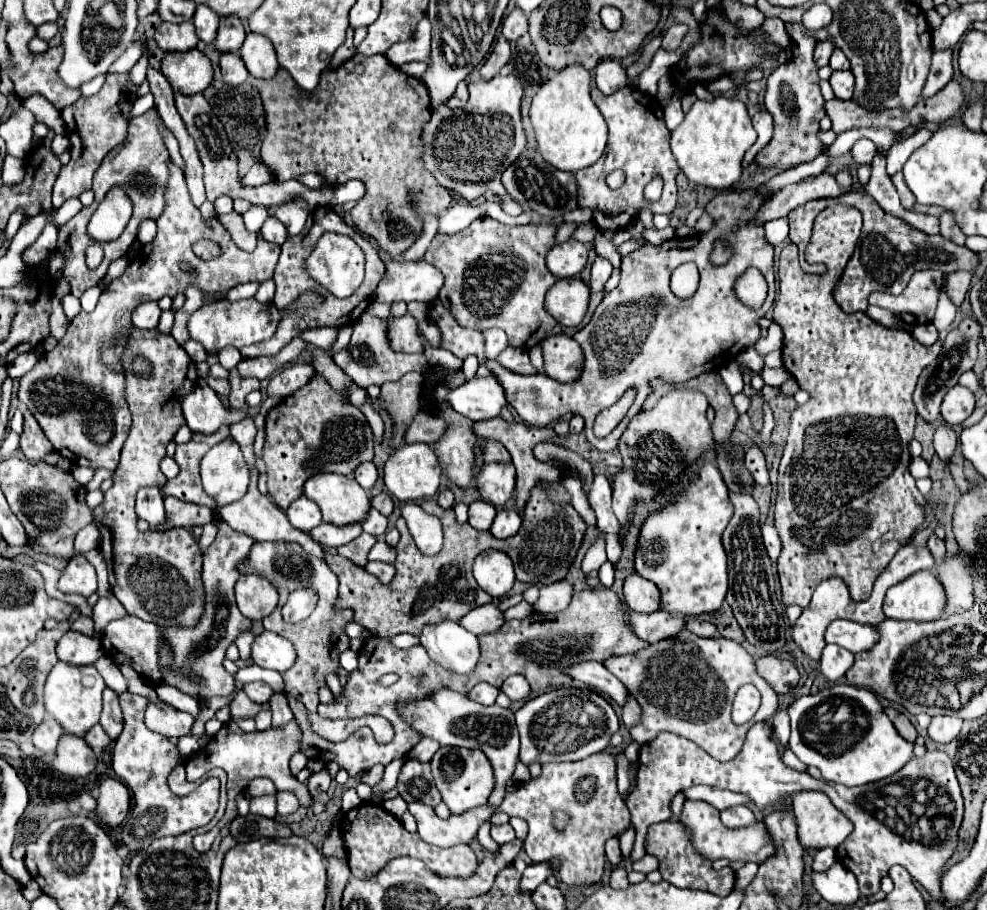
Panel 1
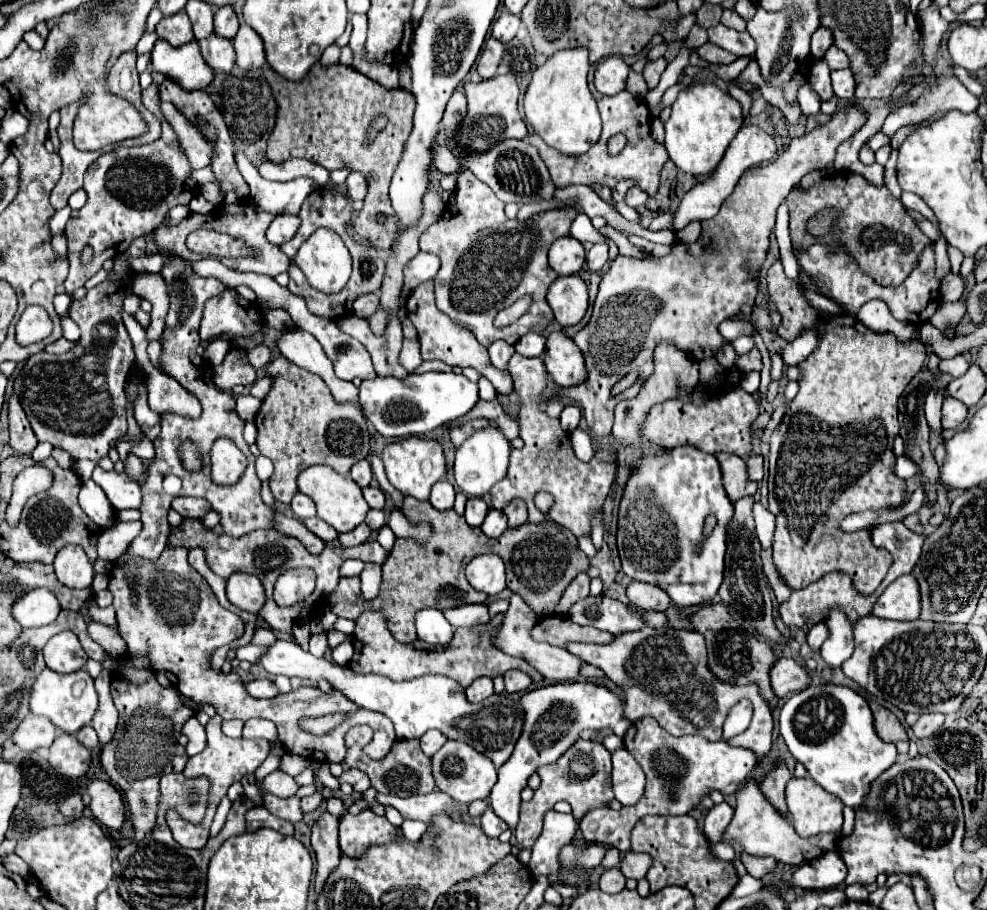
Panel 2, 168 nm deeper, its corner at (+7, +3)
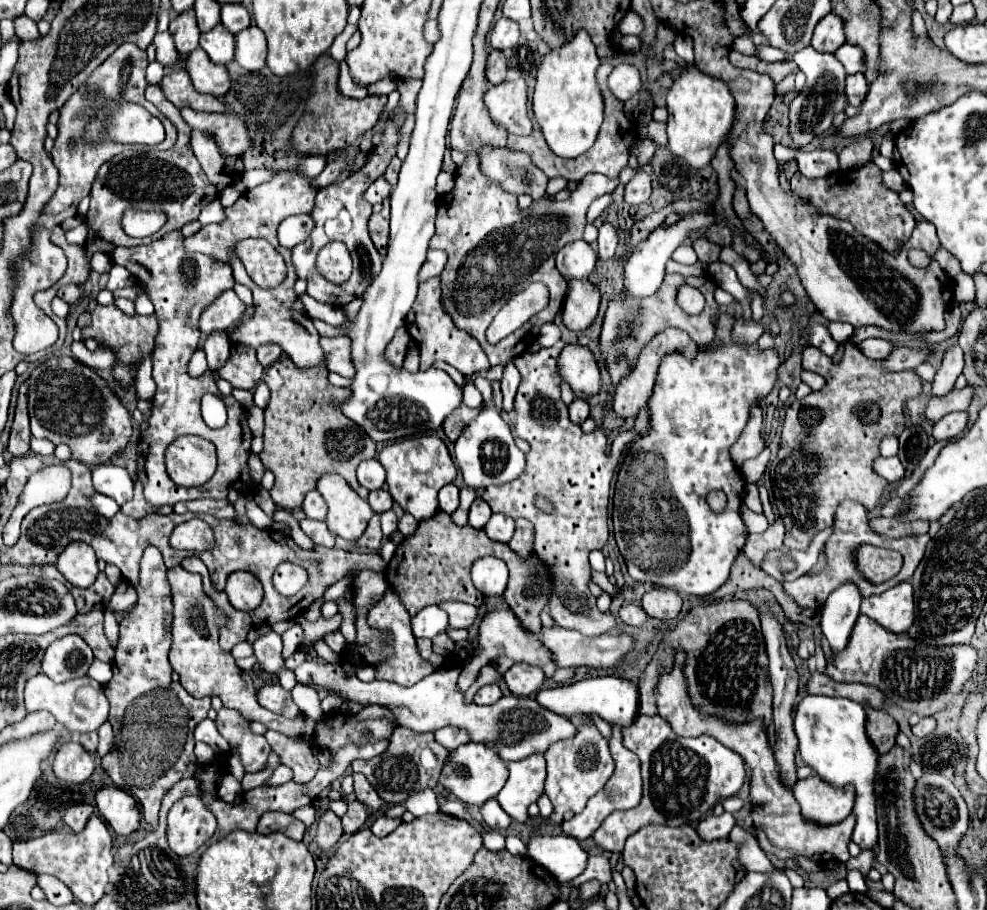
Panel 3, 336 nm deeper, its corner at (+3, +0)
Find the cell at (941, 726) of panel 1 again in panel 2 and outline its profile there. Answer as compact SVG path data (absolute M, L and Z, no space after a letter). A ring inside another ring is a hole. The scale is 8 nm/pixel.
M928 713L928 715L920 715L918 721L912 725L912 731L918 739L924 739L924 737L932 737L938 727L944 723L944 715L942 713Z

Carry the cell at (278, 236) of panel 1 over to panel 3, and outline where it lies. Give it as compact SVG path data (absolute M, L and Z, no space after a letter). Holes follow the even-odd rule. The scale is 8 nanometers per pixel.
M300 214L300 216L290 216L286 218L280 228L278 228L278 240L282 246L286 248L294 248L296 244L300 244L302 240L306 240L306 236L310 236L314 222L310 220L308 214Z

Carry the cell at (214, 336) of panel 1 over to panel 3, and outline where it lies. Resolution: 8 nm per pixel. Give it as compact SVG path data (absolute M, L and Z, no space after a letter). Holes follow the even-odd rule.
M226 290L224 294L210 304L200 316L200 330L210 336L214 332L226 332L230 326L238 324L246 312L246 304L236 296L234 290Z

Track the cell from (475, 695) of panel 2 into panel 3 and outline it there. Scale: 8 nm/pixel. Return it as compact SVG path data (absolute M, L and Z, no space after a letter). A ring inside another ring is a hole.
M488 684L488 686L482 686L482 688L476 692L474 702L476 702L476 704L494 704L494 702L500 700L500 696L502 696L502 692L500 692L498 684Z

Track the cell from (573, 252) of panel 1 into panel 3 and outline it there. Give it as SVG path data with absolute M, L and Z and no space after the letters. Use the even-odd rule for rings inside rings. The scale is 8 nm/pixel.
M576 240L566 244L558 256L556 256L556 268L558 272L570 280L570 278L588 278L590 272L596 266L596 252L586 244L584 240Z

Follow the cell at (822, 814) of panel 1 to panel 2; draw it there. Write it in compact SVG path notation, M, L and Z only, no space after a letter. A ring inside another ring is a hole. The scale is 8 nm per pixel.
M792 777L786 785L786 801L790 821L800 837L840 831L844 803L810 777Z

